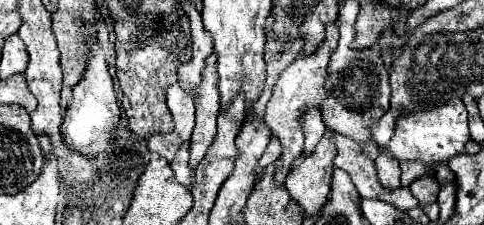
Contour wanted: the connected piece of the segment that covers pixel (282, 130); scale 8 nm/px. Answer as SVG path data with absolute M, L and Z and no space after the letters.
M331 25L327 29L327 37L325 41L317 47L317 53L313 53L313 57L305 57L305 59L297 59L293 61L283 73L281 77L277 79L275 87L273 87L273 95L265 107L265 125L267 129L271 131L273 137L279 139L281 147L283 147L283 153L281 157L277 159L277 173L275 173L275 183L283 183L285 177L289 173L289 168L293 161L298 158L303 150L304 136L301 131L297 118L301 116L301 111L305 109L307 103L313 103L315 107L321 105L321 101L325 99L325 89L323 89L323 83L325 83L325 77L327 77L327 63L329 63L329 57L333 53L333 49L337 47L337 39L339 39L339 31L337 31L337 25Z

